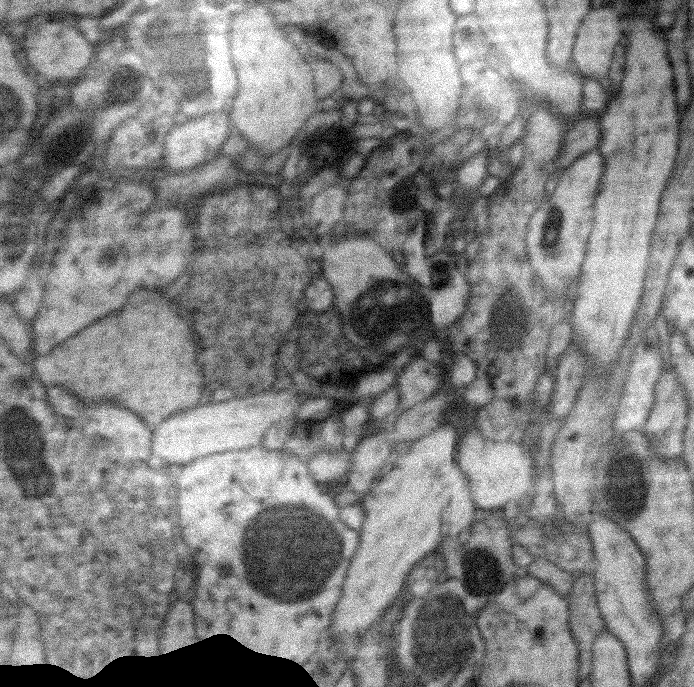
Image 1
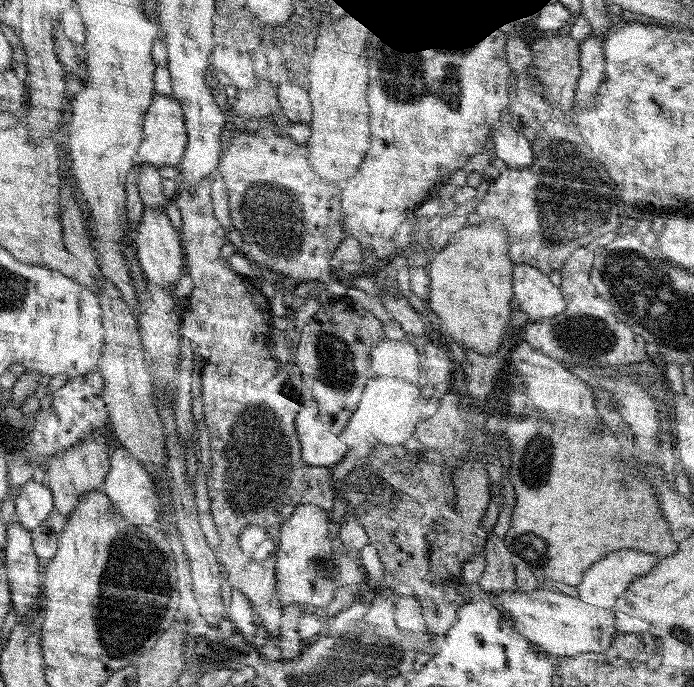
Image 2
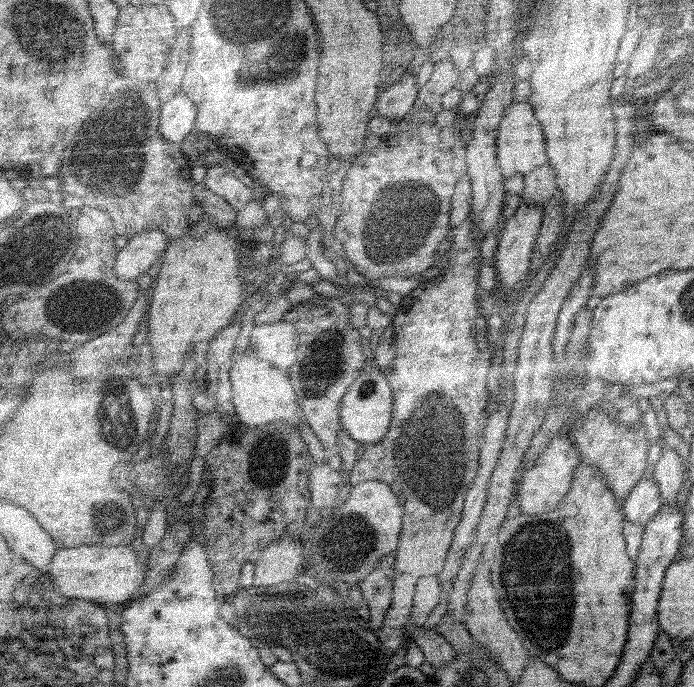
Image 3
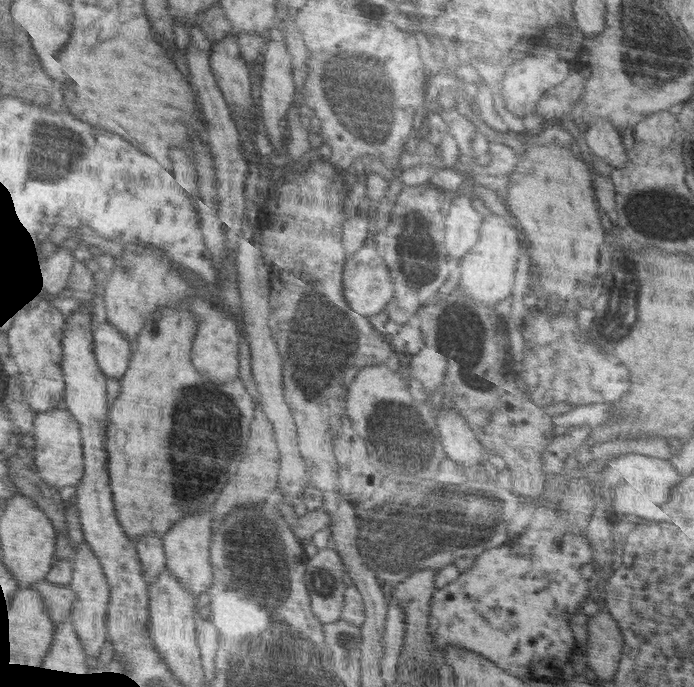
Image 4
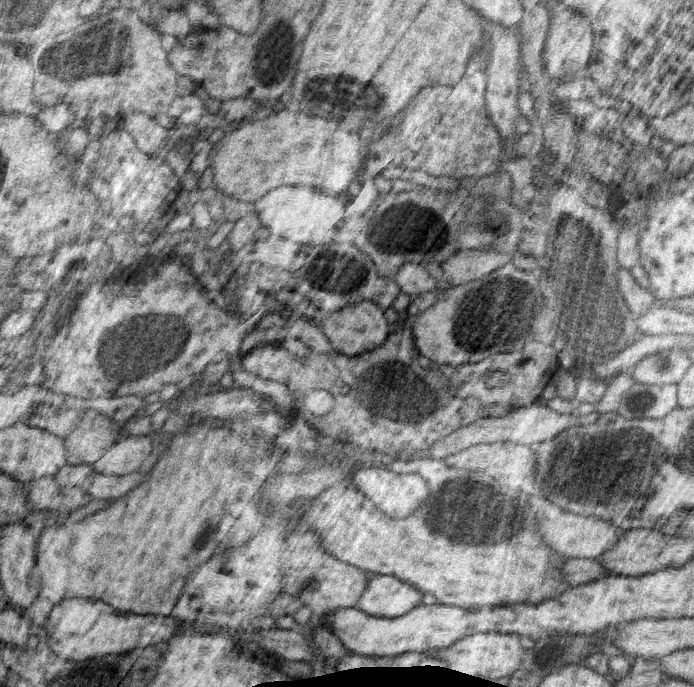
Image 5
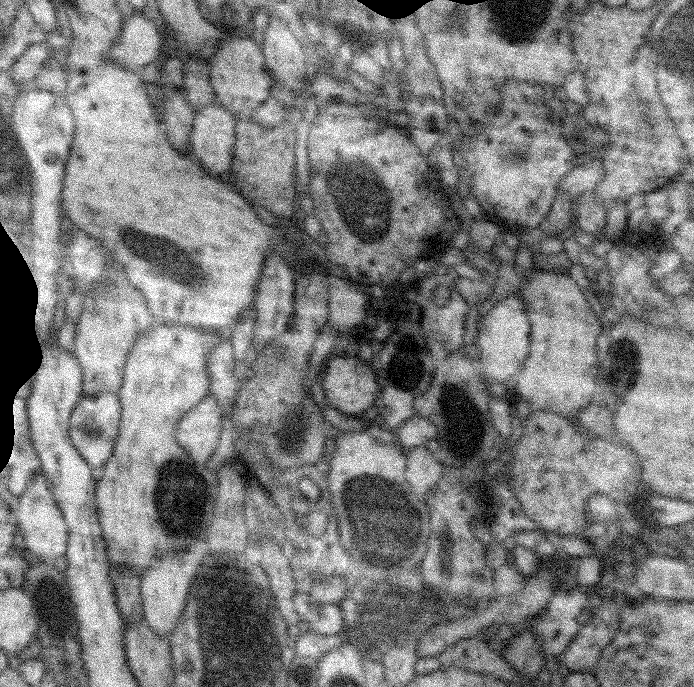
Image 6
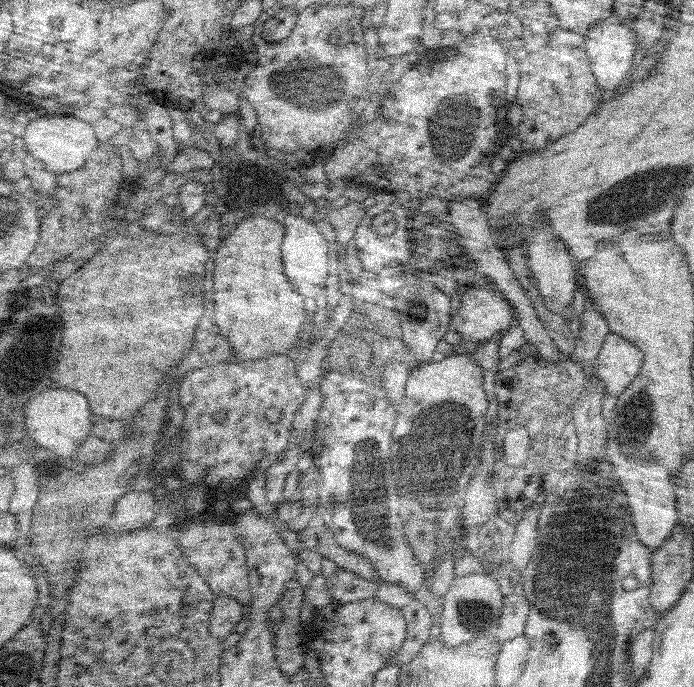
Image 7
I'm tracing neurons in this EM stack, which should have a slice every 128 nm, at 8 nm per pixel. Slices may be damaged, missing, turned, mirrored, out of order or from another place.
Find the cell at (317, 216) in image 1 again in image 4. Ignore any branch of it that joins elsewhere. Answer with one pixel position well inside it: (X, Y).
(464, 222)

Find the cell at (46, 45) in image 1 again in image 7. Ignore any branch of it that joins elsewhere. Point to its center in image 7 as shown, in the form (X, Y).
(62, 143)

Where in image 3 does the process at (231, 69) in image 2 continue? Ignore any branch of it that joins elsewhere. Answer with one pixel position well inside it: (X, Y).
(444, 74)

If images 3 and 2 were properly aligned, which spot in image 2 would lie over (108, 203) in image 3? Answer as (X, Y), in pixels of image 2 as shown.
(568, 236)

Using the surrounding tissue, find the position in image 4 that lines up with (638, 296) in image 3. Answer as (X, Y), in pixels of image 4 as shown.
(134, 156)

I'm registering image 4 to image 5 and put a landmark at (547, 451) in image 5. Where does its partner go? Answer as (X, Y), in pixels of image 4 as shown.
(270, 497)

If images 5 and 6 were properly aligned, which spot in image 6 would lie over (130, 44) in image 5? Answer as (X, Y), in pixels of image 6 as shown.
(655, 163)

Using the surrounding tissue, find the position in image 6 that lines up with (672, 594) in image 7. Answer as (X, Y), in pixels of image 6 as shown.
(141, 662)

